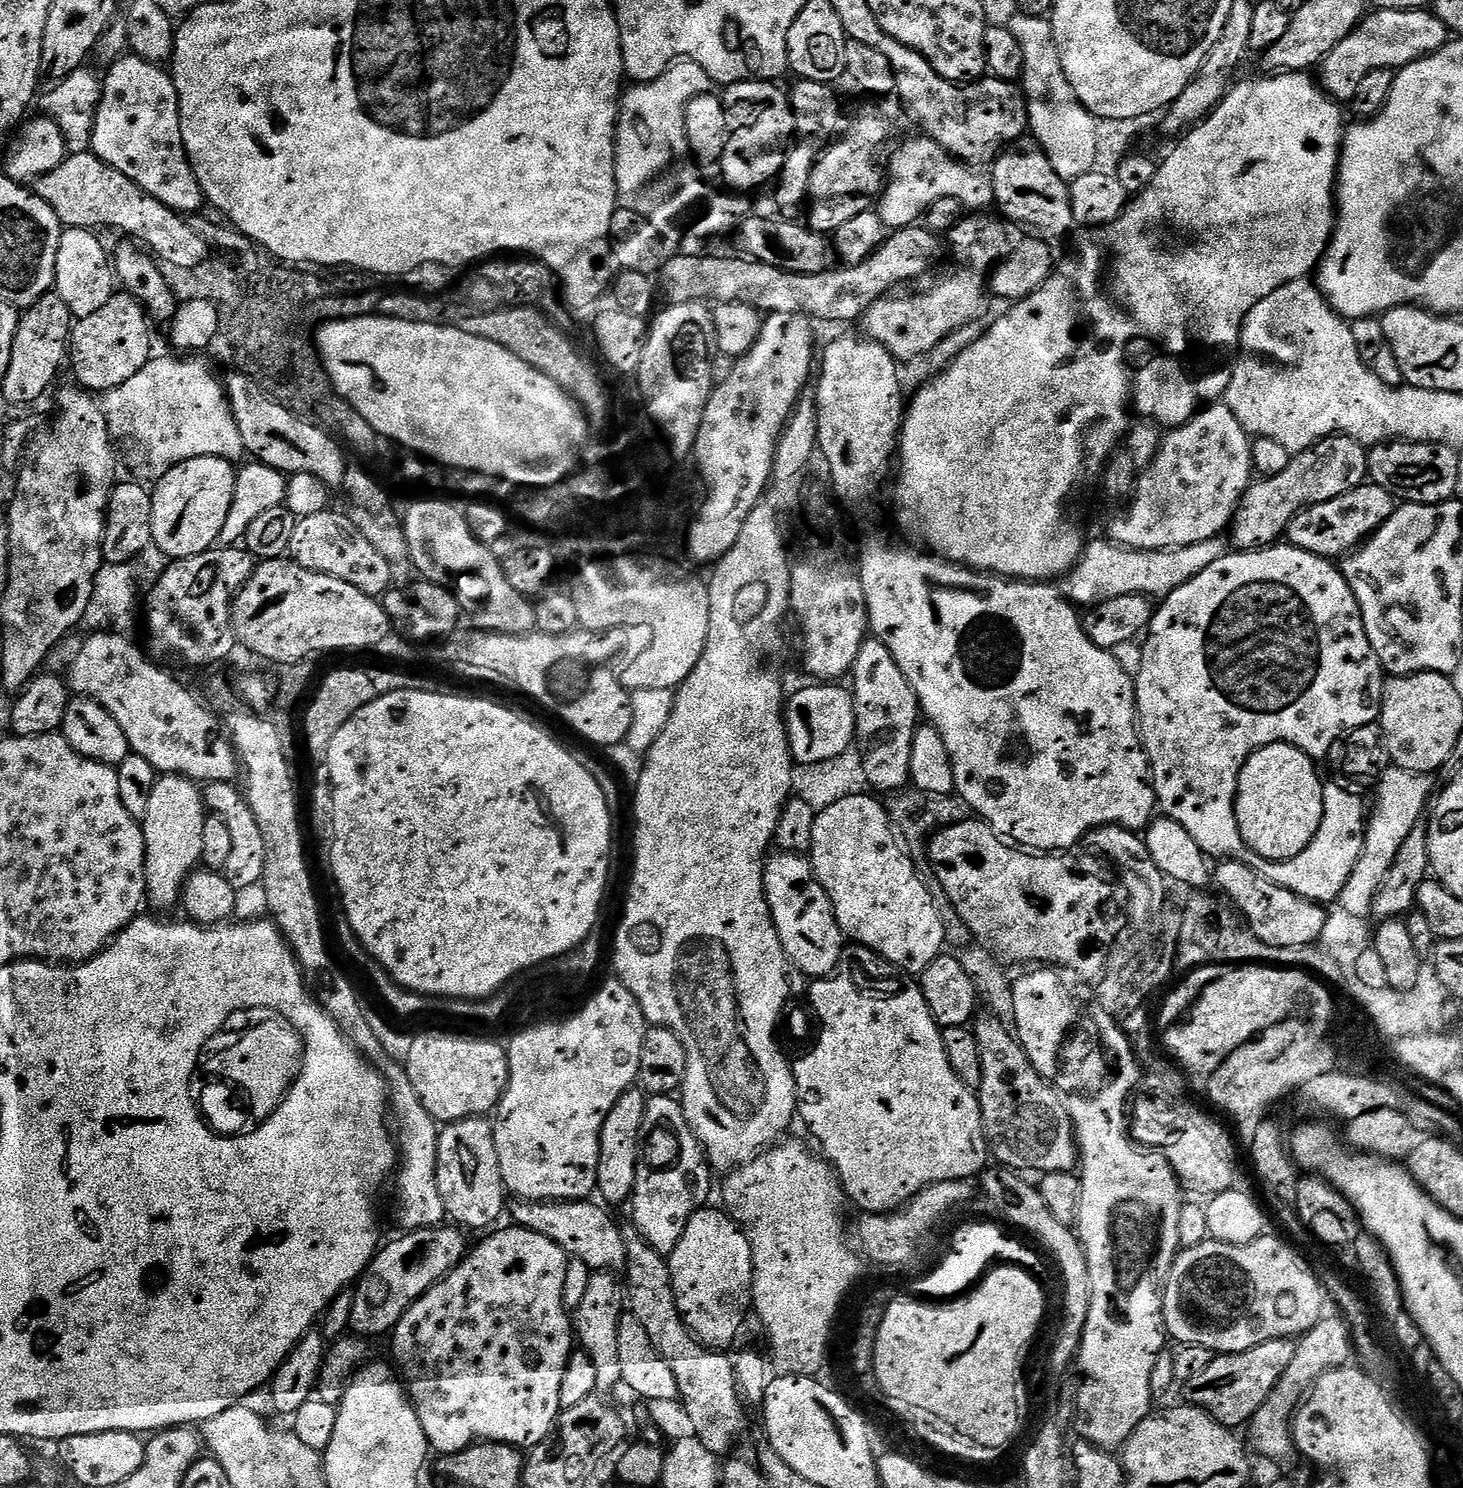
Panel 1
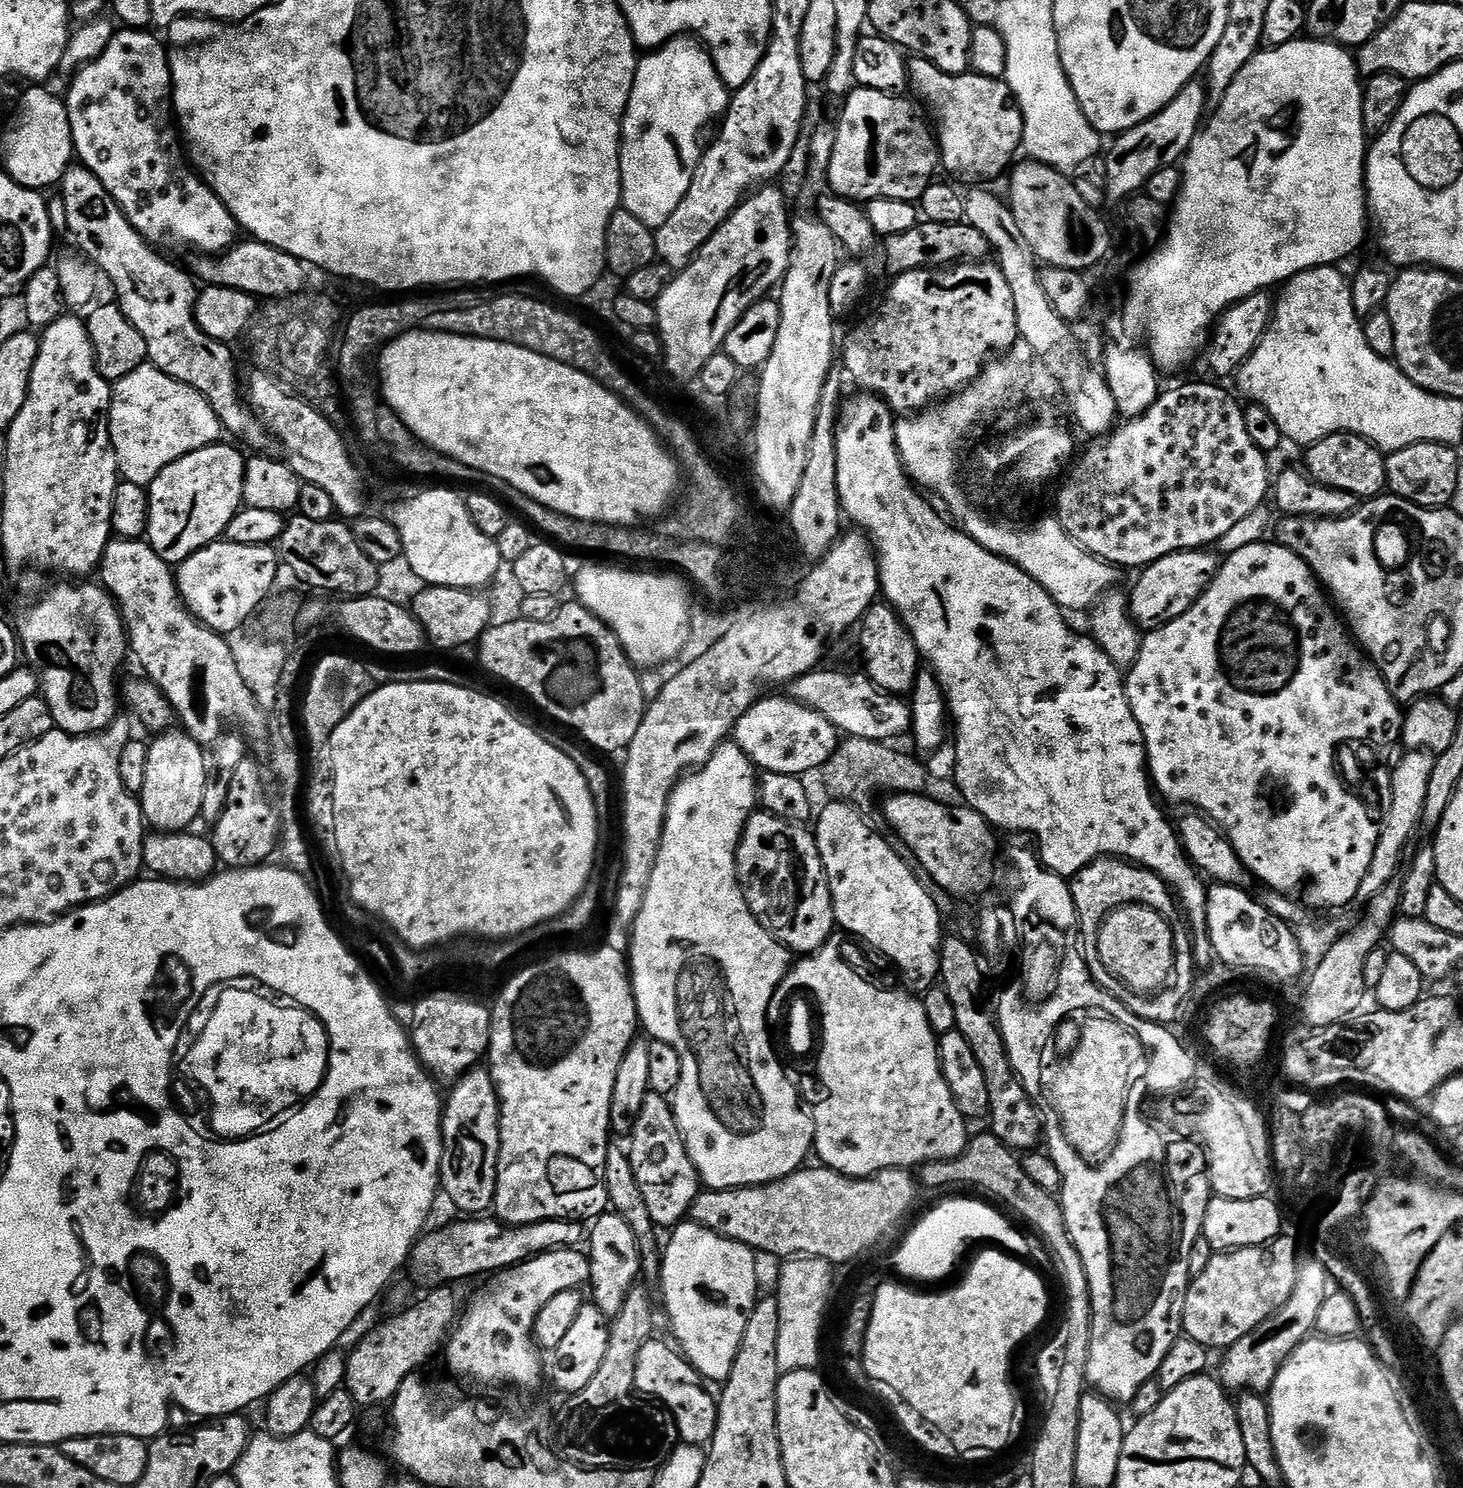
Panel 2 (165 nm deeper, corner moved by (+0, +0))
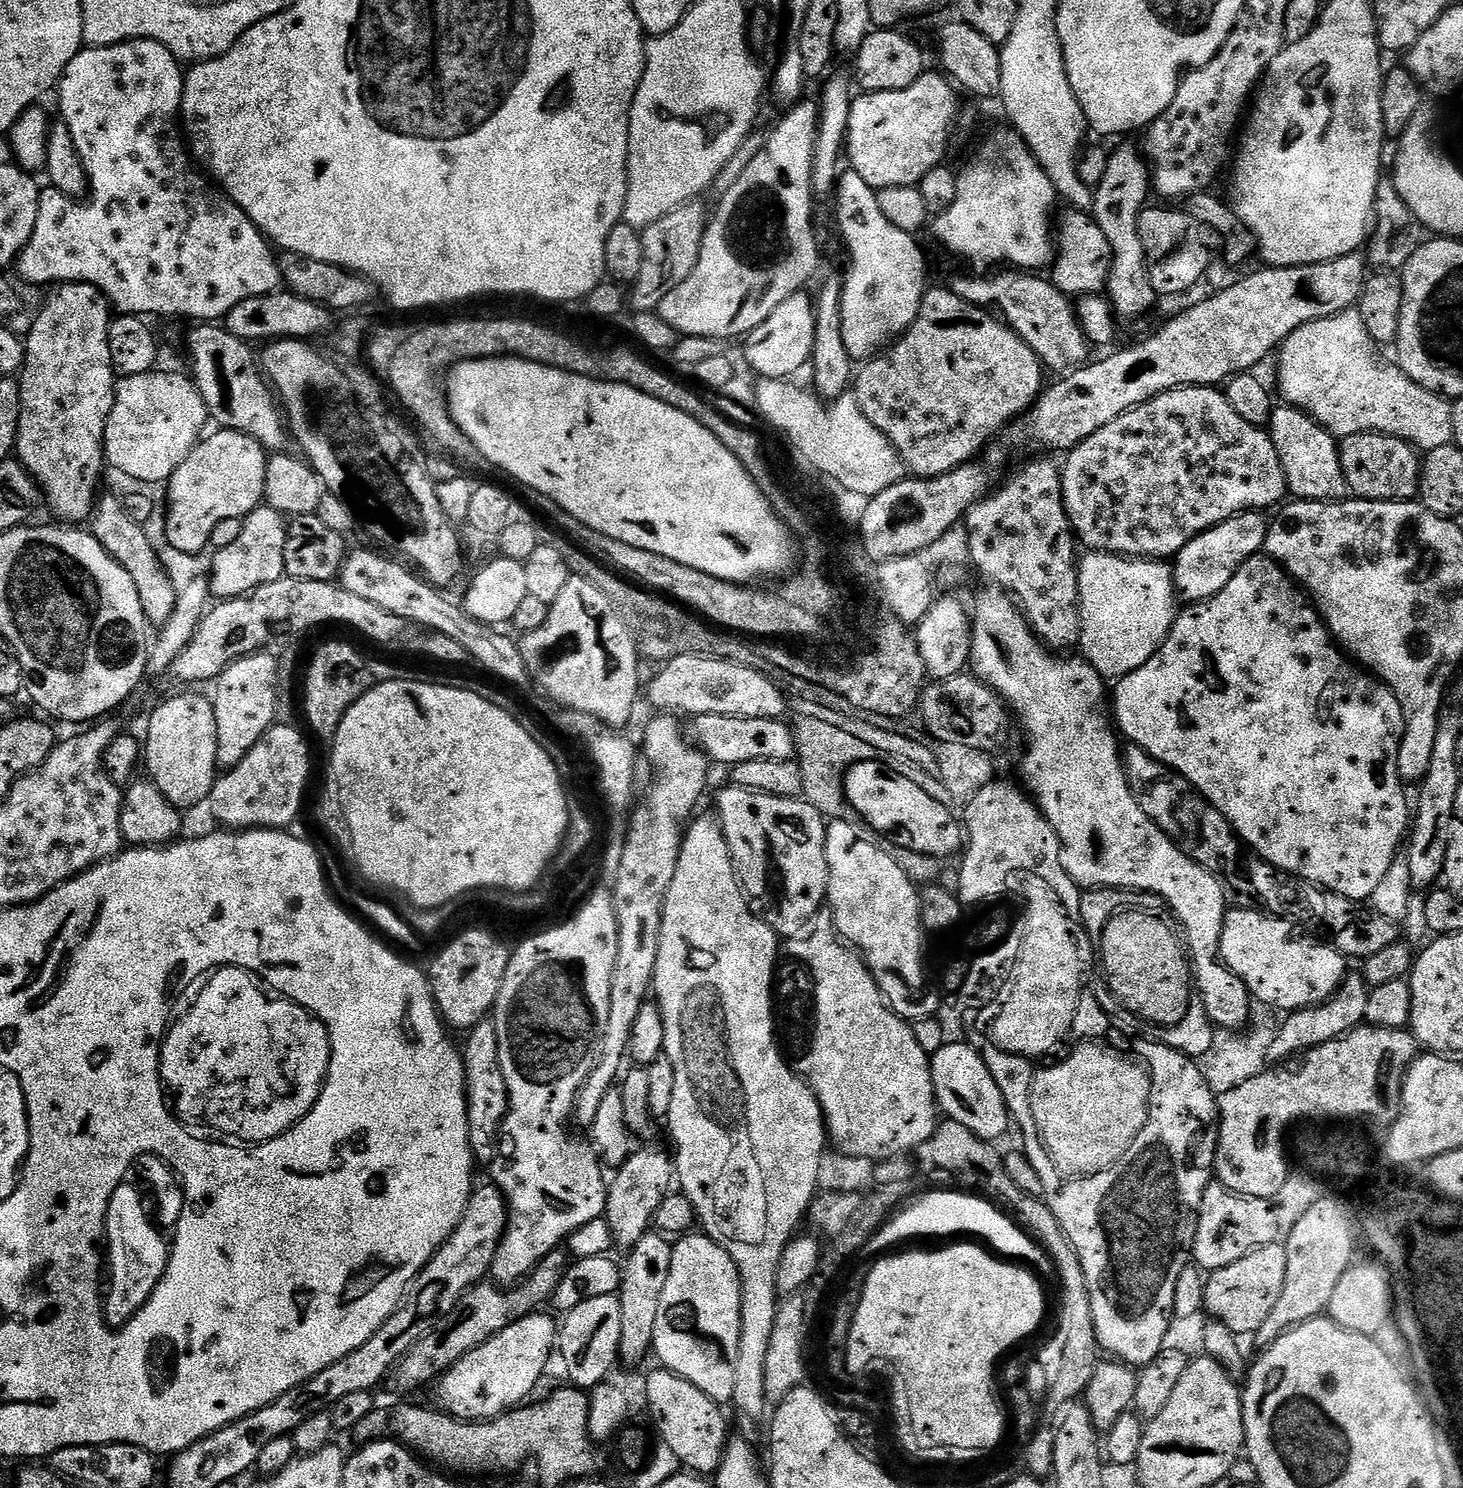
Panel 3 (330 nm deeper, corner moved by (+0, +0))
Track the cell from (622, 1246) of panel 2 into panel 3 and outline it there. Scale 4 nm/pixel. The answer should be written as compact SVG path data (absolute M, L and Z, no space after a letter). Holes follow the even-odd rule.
M640 1148L633 1151L621 1168L615 1169L608 1184L608 1197L604 1207L603 1219L607 1220L612 1231L612 1243L617 1249L631 1250L653 1227L658 1206L673 1191L674 1160L660 1148Z

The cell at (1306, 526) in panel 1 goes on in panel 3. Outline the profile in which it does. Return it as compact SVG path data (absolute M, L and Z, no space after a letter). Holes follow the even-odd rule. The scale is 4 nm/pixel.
M1276 406L1272 410L1270 435L1278 462L1282 462L1282 470L1286 474L1288 491L1295 499L1339 502L1349 495L1337 437L1326 431L1317 420L1310 418L1300 408Z

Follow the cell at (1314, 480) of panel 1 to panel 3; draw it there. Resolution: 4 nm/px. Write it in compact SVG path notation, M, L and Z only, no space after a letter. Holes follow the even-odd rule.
M1363 432L1339 441L1340 462L1353 497L1362 500L1415 501L1420 490L1422 456L1405 440Z

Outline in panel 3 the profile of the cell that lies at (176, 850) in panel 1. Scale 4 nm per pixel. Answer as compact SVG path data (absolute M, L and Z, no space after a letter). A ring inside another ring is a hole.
M188 690L185 696L176 696L165 704L160 704L148 720L148 740L142 744L142 764L153 784L162 790L164 797L178 809L187 810L195 804L203 805L216 784L218 769L218 726L214 722L214 710L207 695L199 696L199 691Z

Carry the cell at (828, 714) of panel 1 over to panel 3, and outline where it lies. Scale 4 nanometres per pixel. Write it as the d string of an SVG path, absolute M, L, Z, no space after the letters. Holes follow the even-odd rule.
M706 713L697 715L691 722L690 740L713 765L731 766L738 762L754 762L754 758L791 760L796 756L796 737L783 719L748 718Z

